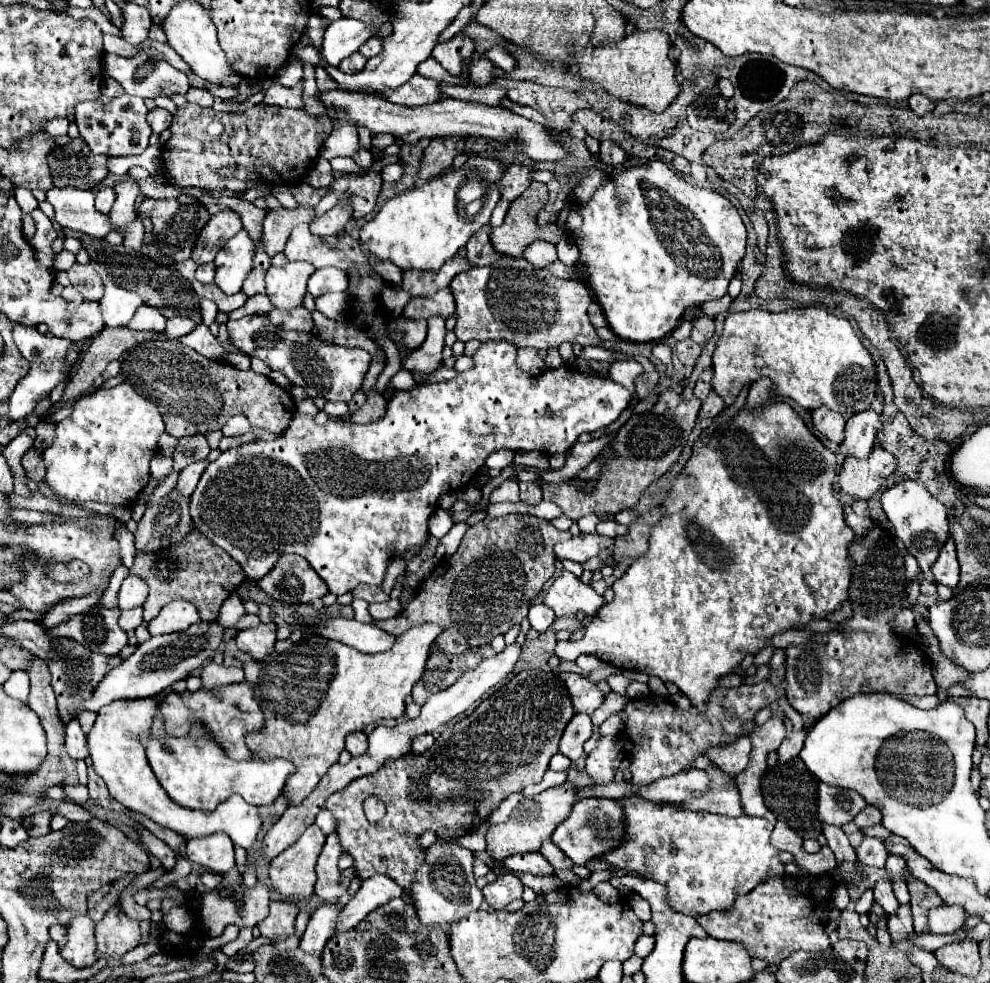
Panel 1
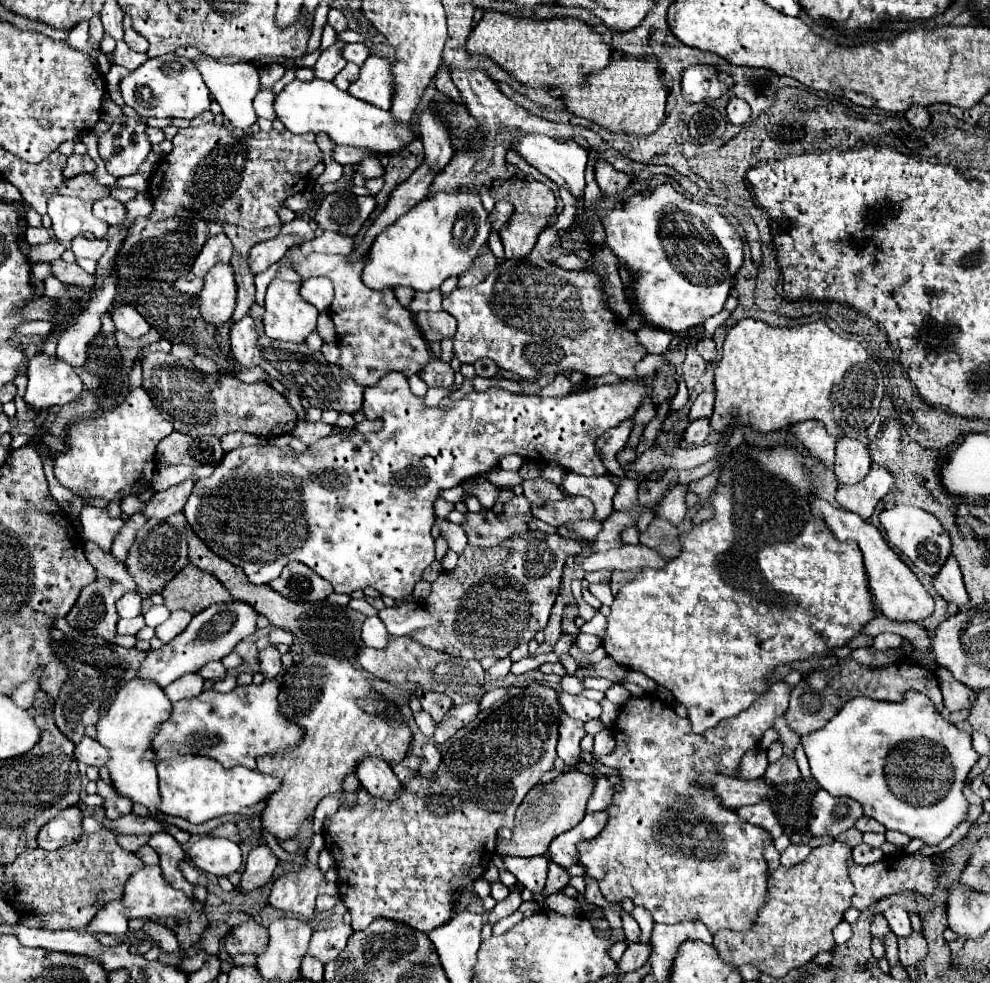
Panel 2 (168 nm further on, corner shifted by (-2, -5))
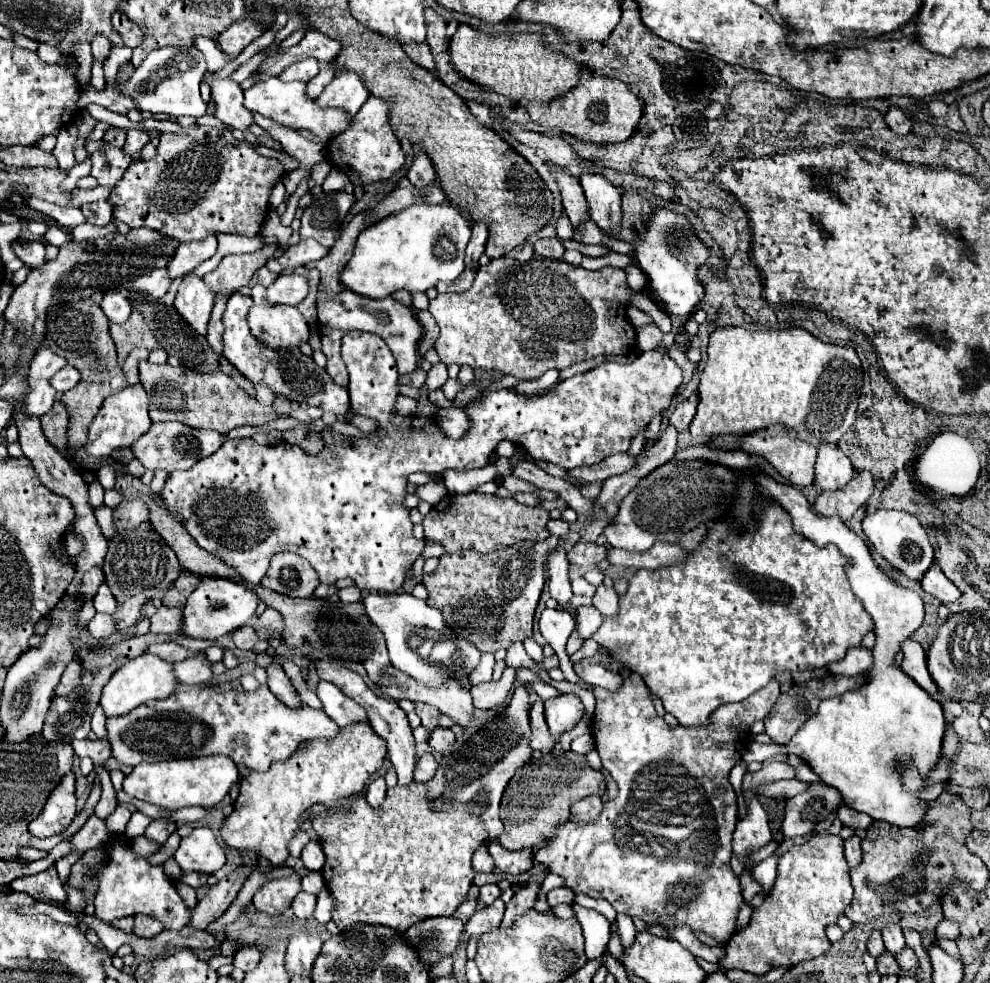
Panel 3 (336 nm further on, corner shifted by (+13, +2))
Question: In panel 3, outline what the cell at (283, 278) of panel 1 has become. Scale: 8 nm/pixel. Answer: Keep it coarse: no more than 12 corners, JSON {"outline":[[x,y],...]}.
{"outline":[[252,286],[248,324],[268,348],[298,348],[310,332],[300,310],[264,304]]}

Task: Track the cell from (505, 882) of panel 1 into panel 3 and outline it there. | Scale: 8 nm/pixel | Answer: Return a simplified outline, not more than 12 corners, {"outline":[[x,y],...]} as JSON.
{"outline":[[502,898],[474,912],[464,926],[468,936],[498,928],[506,904]]}

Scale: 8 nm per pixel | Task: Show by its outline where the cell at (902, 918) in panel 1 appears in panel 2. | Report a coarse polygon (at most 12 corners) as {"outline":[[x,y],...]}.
{"outline":[[921,933],[899,937],[899,961],[917,965],[927,955]]}

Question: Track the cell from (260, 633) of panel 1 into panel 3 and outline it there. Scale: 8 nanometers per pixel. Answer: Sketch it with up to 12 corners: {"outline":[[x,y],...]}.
{"outline":[[268,666],[268,688],[288,708],[302,700],[280,666]]}

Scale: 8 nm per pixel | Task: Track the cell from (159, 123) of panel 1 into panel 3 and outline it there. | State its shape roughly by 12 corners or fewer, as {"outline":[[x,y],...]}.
{"outline":[[128,130],[124,152],[140,158],[140,150],[150,142],[142,130]]}

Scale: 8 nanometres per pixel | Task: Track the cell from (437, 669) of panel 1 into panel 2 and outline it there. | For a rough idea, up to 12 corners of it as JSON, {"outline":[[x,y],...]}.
{"outline":[[417,693],[423,711],[435,721],[453,705],[449,695]]}

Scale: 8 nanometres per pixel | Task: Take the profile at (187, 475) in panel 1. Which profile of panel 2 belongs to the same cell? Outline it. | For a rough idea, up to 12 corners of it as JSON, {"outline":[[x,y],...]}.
{"outline":[[187,479],[147,503],[149,519],[165,519],[183,511],[193,491]]}

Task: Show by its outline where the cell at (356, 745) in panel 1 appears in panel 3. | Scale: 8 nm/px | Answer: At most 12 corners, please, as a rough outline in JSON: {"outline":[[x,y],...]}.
{"outline":[[384,778],[368,786],[366,800],[380,808],[386,796]]}

